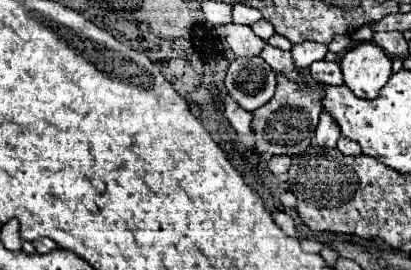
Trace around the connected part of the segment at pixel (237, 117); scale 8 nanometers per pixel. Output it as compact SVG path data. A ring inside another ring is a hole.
M226 98L226 110L224 110L224 114L226 114L226 118L228 118L228 122L232 124L232 128L238 132L238 134L254 134L254 130L252 130L252 114L250 112L246 112L246 110L242 110L236 102L232 102L232 98Z

